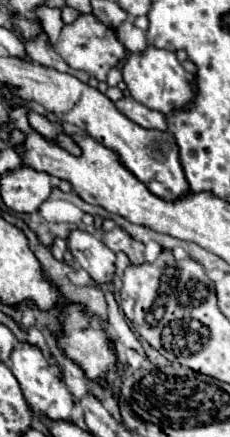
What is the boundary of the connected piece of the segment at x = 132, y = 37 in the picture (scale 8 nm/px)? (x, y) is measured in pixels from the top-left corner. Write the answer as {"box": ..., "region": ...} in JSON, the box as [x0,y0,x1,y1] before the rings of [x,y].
{"box":[116,20,148,54],"region":[[[130,20],[122,22],[122,26],[116,28],[116,36],[126,46],[126,50],[130,50],[134,54],[140,54],[148,46],[146,34],[142,30],[138,30]]]}

